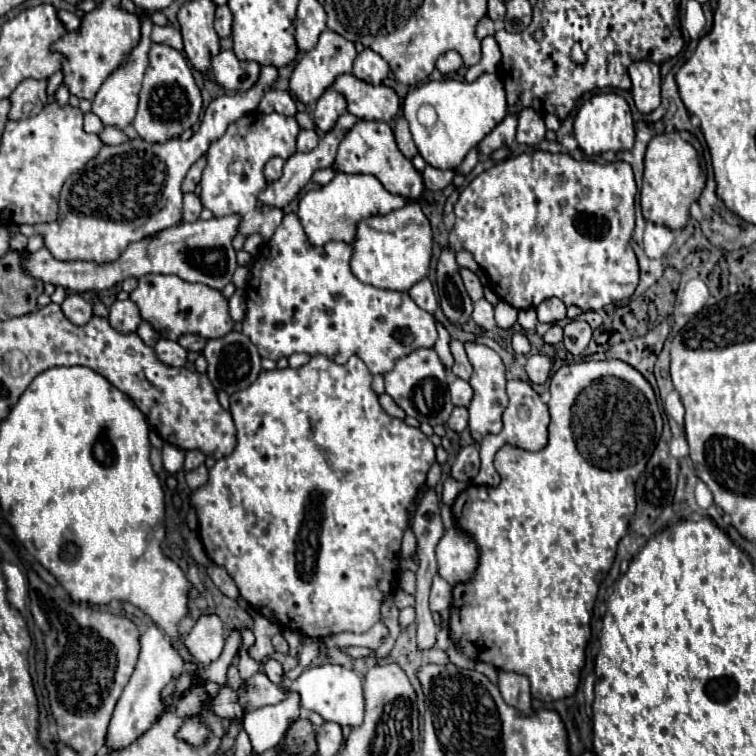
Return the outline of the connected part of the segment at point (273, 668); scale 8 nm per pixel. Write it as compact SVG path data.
M275 659L265 661L263 673L271 679L271 683L275 683L275 685L281 685L283 683L283 669L281 669L281 663L279 661L275 661Z

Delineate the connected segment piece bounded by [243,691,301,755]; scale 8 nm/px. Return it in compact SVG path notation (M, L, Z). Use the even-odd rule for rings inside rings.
M289 691L287 697L275 705L259 707L251 713L245 713L243 729L251 739L253 755L261 755L277 747L287 735L291 721L297 721L299 717L301 717L301 705L299 695L295 691Z

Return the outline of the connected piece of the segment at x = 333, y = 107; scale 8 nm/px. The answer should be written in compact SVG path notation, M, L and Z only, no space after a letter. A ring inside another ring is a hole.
M327 89L327 91L319 97L317 107L315 107L315 111L313 111L313 121L315 121L315 125L317 125L323 133L331 131L331 129L335 127L335 121L347 111L345 107L347 107L345 99L343 99L339 93L335 93L333 89Z

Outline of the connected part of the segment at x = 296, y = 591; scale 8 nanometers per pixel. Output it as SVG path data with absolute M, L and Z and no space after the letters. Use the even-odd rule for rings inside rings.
M315 355L311 361L303 367L317 367L321 375L317 375L317 385L311 393L311 401L307 405L313 405L311 409L303 409L303 377L299 377L299 369L273 369L259 373L259 377L247 387L241 389L239 393L231 395L231 415L237 427L237 445L229 457L219 459L211 469L209 469L209 481L199 487L191 495L191 503L197 511L199 517L199 537L205 547L207 557L215 563L225 567L225 571L233 577L233 581L239 587L241 597L261 615L273 617L283 629L289 631L299 631L309 637L323 639L331 633L365 633L369 631L377 621L379 621L379 607L385 597L389 595L395 585L397 585L397 555L401 549L401 537L403 537L403 527L407 525L407 511L421 489L421 485L427 479L427 471L435 463L435 447L429 441L427 435L423 435L417 427L407 425L403 419L395 419L383 411L379 405L377 393L371 389L373 375L367 369L367 365L359 357L351 357L345 365L337 365L329 357ZM299 405L301 405L301 435L297 433L297 415L299 415Z

